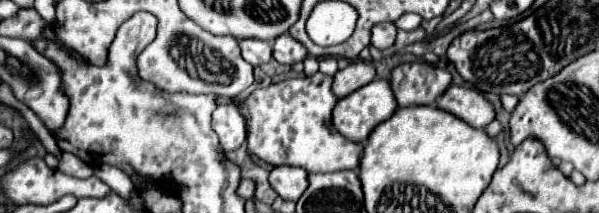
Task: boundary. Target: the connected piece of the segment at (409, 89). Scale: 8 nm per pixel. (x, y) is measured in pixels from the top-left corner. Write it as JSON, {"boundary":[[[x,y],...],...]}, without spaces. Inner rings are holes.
{"boundary":[[[413,61],[393,67],[389,83],[397,107],[435,105],[435,99],[451,85],[451,75],[445,69]]]}

